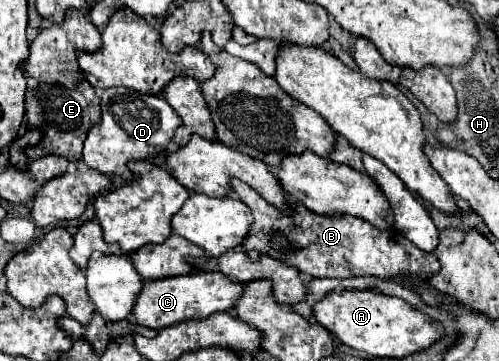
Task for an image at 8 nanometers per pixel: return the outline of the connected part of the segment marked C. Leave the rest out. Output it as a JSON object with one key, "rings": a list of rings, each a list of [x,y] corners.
{"rings":[[[193,271],[187,275],[177,275],[173,279],[171,277],[153,279],[153,281],[145,281],[141,293],[137,295],[131,315],[143,327],[163,329],[185,319],[205,319],[211,313],[227,311],[235,305],[241,291],[243,291],[241,283],[231,281],[219,271]]]}

